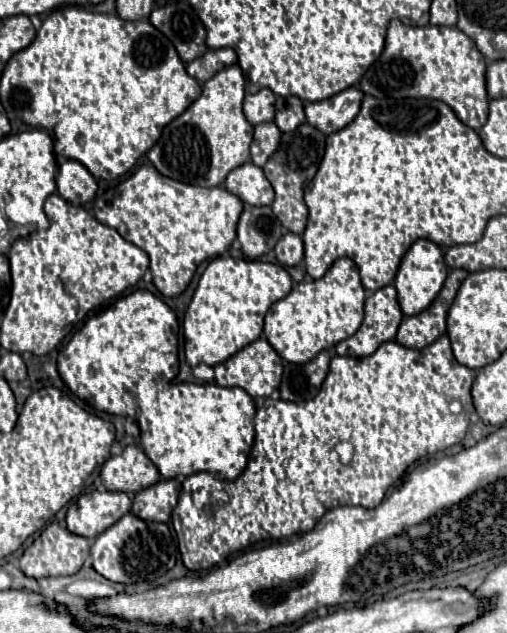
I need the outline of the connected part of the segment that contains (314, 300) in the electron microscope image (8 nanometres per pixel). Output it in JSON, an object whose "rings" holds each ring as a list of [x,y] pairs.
{"rings":[[[337,259],[321,279],[297,283],[287,297],[271,305],[265,315],[263,335],[285,361],[301,365],[351,337],[363,321],[363,303],[365,289],[359,279],[359,269],[353,259]]]}

